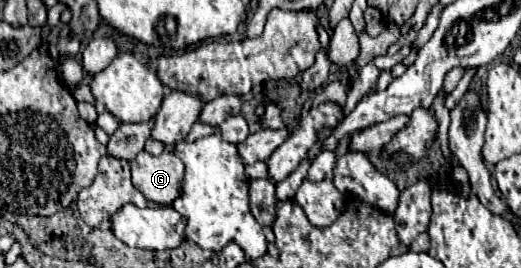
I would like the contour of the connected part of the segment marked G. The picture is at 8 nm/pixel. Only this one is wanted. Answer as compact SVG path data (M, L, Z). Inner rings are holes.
M169 150L159 156L137 154L131 162L133 186L151 202L171 206L181 194L183 162Z

